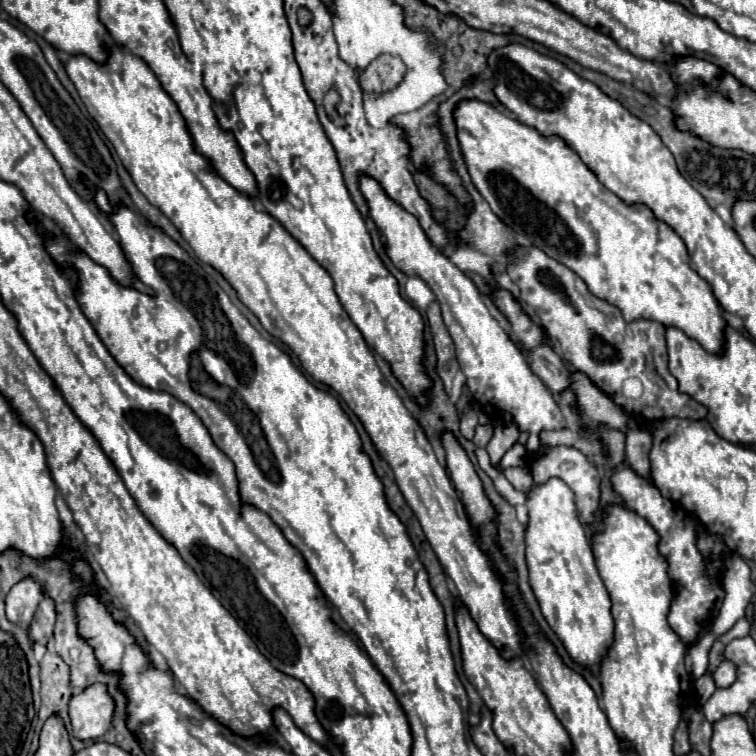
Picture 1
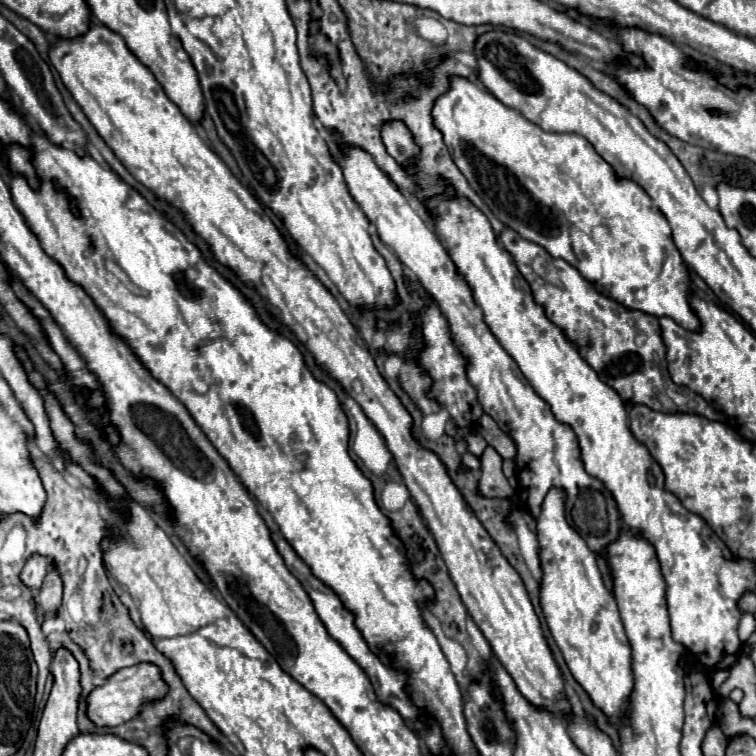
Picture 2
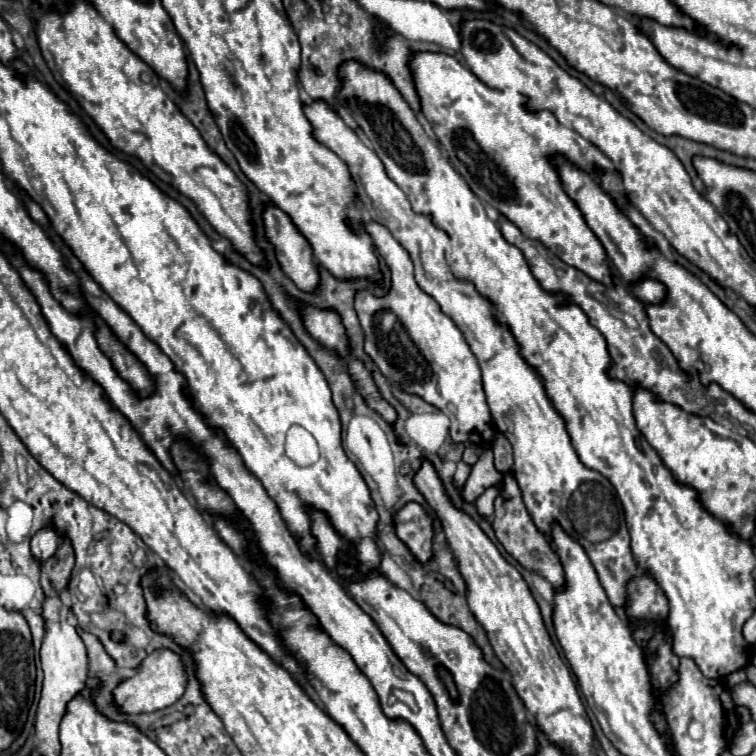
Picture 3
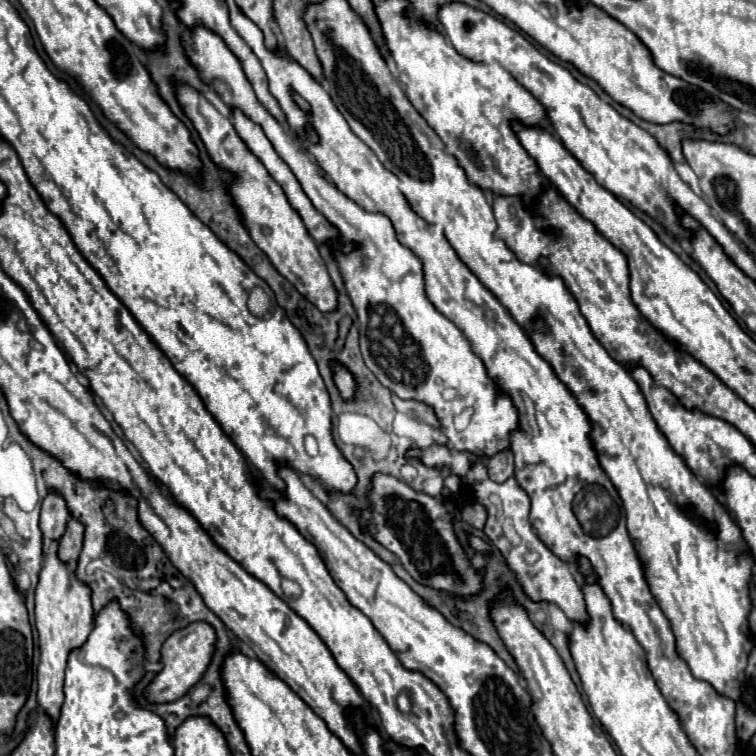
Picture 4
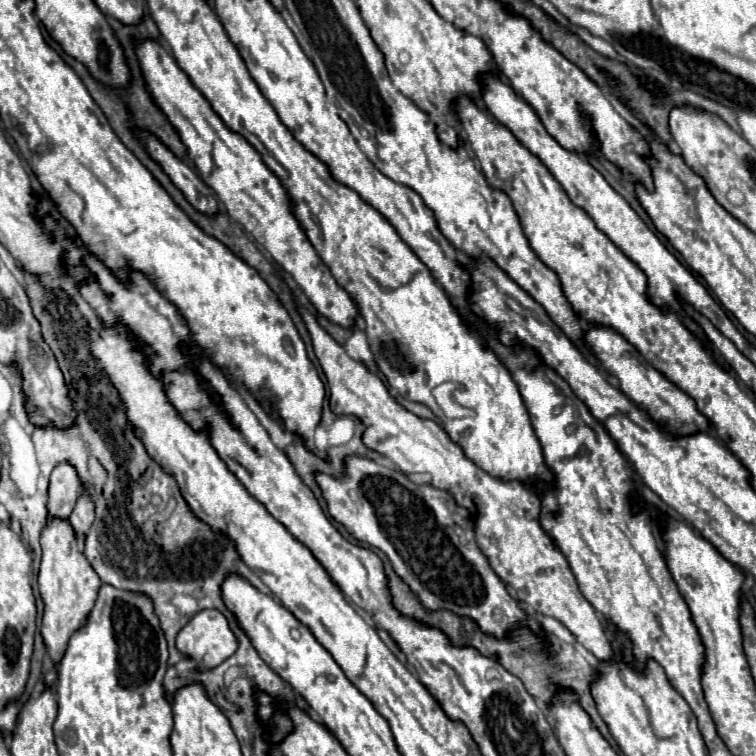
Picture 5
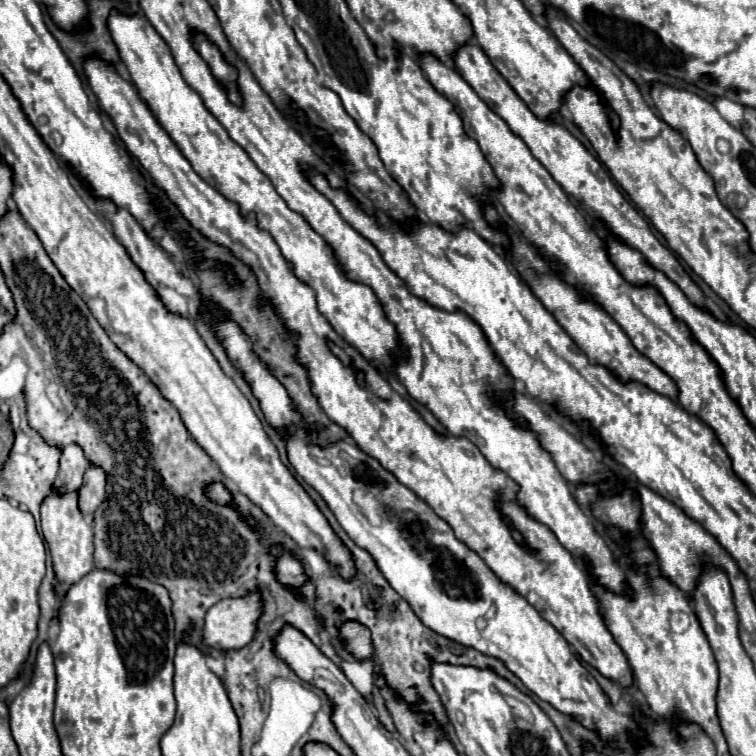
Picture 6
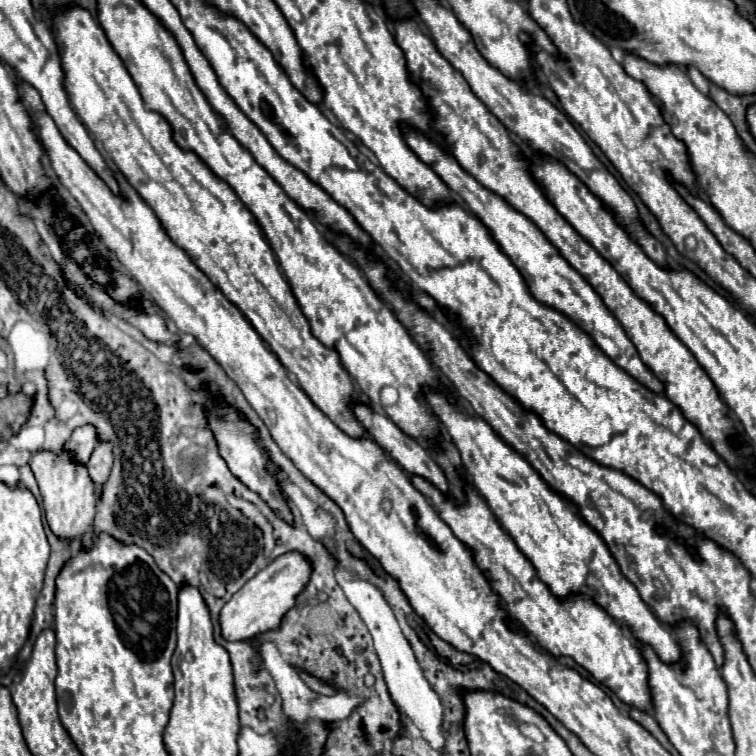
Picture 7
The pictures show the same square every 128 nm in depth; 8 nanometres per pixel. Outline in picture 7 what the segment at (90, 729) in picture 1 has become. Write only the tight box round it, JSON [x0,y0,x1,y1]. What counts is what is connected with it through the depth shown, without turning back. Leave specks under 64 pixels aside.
[218,552,312,642]

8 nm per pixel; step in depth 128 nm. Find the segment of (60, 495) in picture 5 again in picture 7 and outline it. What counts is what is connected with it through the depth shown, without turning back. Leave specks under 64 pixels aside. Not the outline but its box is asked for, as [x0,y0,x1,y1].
[64,426,98,464]

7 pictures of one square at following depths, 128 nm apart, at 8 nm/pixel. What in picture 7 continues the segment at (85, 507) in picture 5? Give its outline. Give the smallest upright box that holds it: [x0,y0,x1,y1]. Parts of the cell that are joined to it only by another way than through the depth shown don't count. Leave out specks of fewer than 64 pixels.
[88,442,112,496]

